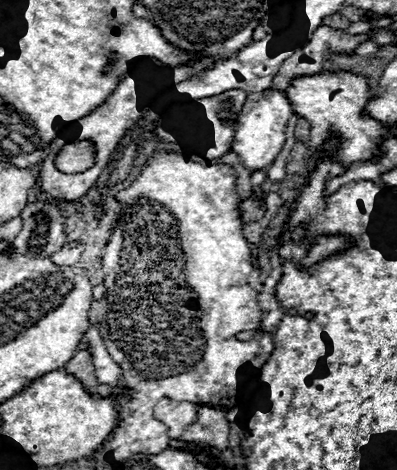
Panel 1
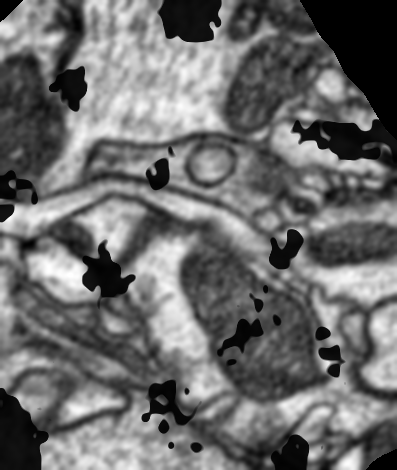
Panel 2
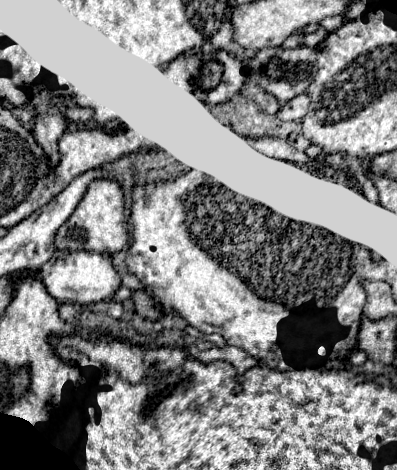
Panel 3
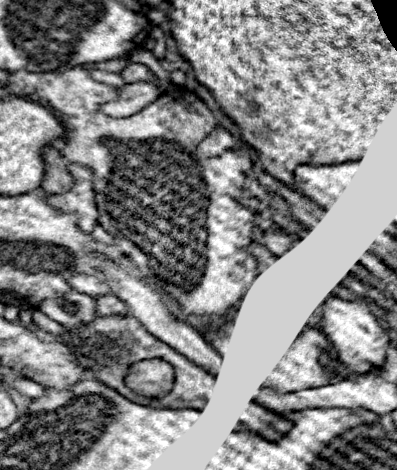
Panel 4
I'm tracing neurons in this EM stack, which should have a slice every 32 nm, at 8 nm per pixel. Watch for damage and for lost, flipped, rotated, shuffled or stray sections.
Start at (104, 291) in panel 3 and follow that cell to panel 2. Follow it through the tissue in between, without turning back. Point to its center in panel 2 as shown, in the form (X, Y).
(68, 280)

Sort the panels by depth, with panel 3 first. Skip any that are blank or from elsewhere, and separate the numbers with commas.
3, 1, 2, 4

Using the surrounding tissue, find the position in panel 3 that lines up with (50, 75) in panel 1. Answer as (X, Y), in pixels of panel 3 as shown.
(142, 17)

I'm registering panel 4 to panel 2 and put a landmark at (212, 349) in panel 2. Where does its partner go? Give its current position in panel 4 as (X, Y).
(207, 202)

